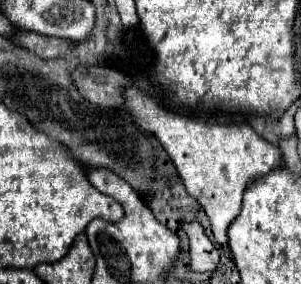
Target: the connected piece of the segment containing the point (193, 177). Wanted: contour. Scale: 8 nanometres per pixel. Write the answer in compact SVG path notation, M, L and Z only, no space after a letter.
M127 86L123 90L125 104L123 108L131 114L131 118L149 134L153 134L163 148L167 150L169 158L173 160L185 190L203 206L203 210L209 216L213 236L217 244L225 250L229 258L233 258L231 248L229 248L229 238L227 238L227 228L239 216L241 210L241 200L245 186L269 174L271 170L283 166L283 154L279 146L265 142L261 136L253 132L251 126L247 124L217 124L217 122L205 122L205 120L195 120L187 118L183 114L171 112L163 108L153 96L147 92L139 90L137 86Z

